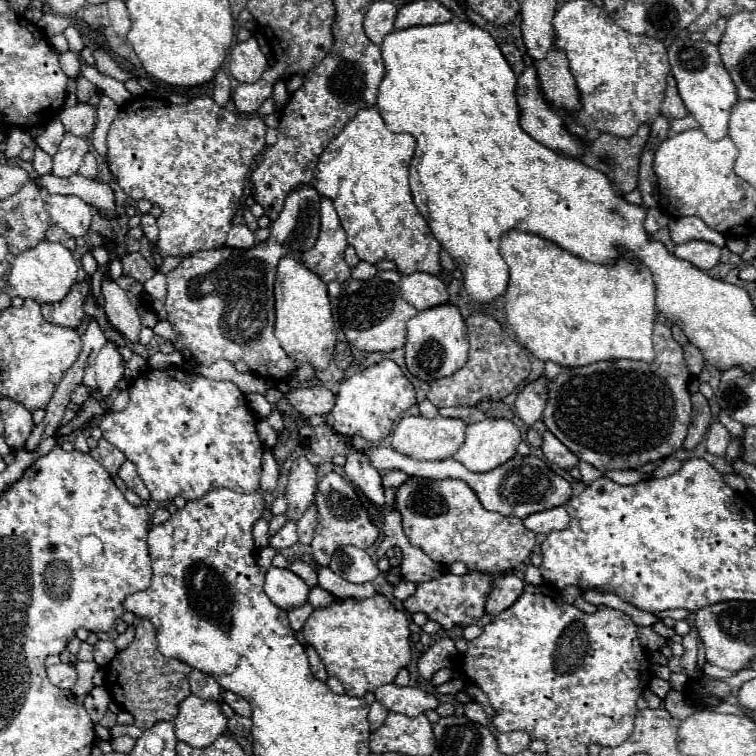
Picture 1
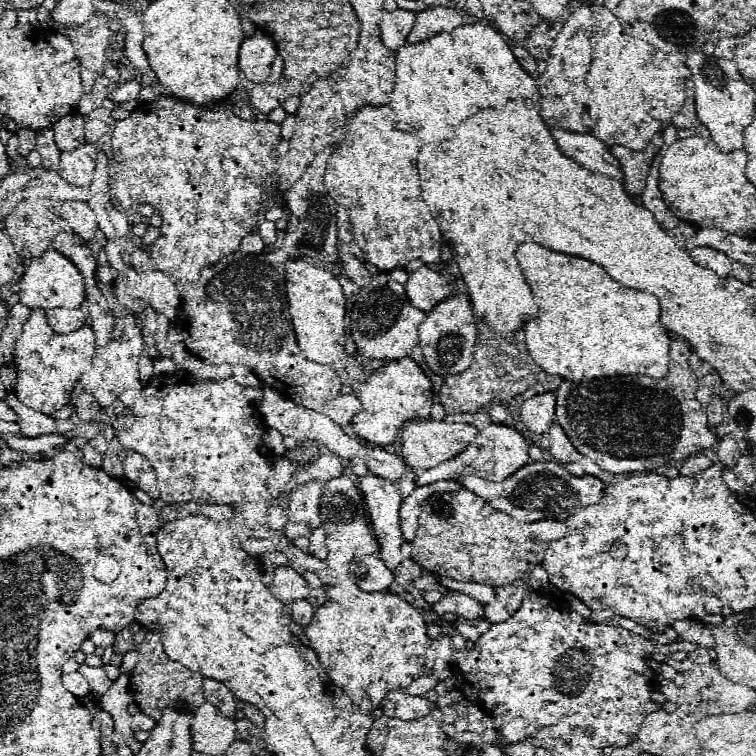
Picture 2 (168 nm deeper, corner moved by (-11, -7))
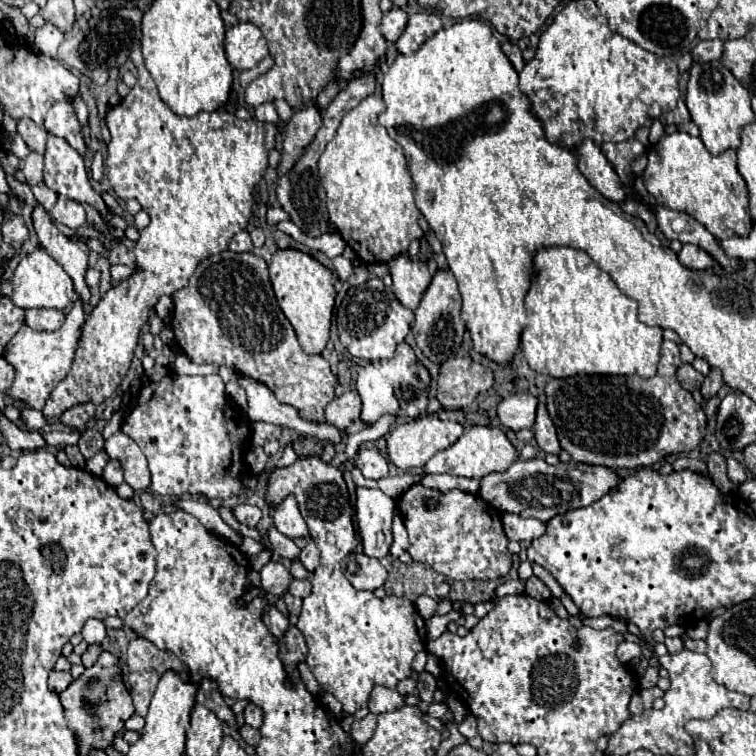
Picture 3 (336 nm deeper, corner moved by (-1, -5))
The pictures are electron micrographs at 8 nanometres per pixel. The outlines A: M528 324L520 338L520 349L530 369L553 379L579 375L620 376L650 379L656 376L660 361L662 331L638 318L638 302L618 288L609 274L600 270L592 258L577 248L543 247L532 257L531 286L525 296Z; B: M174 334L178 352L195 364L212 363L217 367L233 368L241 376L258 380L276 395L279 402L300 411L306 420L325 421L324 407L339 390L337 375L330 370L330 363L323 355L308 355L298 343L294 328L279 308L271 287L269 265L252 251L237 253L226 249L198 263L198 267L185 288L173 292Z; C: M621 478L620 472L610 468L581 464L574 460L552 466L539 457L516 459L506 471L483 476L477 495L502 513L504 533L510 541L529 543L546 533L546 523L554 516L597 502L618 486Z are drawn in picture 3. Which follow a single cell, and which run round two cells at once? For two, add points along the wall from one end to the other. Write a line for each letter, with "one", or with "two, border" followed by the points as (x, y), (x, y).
A: one
B: one
C: two, border (502, 514), (504, 512), (517, 513), (523, 517), (535, 517), (545, 523)

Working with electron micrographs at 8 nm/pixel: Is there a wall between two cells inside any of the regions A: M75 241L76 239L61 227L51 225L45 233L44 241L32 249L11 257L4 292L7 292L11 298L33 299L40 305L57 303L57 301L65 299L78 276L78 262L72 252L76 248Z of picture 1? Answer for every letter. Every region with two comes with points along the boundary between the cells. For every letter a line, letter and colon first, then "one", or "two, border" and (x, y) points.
A: two, border (45, 240), (60, 242), (71, 251)

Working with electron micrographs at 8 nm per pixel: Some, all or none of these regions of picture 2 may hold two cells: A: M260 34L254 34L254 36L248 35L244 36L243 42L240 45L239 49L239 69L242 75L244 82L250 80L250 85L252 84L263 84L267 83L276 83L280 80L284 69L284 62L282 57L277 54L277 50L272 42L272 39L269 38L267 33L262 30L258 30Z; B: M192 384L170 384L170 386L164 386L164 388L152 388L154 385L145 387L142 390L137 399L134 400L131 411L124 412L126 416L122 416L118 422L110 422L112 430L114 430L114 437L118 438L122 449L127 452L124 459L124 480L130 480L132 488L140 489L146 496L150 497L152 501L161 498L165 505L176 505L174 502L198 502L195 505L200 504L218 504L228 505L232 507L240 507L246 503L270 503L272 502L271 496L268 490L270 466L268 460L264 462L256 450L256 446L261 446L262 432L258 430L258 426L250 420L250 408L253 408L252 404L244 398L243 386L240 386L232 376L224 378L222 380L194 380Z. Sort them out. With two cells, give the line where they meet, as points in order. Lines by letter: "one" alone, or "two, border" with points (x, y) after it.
A: two, border (277, 54), (271, 60), (270, 71), (266, 81)
B: two, border (127, 453), (129, 451), (136, 451), (149, 462), (156, 476), (161, 497)

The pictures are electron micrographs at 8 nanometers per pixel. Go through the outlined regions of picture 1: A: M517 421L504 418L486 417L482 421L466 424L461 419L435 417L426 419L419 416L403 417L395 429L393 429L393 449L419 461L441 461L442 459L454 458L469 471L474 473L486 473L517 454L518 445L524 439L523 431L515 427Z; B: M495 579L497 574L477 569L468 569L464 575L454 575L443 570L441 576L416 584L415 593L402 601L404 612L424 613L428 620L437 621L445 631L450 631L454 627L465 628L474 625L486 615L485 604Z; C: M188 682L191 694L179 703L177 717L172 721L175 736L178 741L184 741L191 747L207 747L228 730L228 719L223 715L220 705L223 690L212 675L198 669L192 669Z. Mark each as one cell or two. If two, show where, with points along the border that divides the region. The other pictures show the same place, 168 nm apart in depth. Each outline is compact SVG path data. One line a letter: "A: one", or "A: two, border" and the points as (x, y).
A: two, border (468, 425), (465, 429), (463, 442), (453, 455), (454, 457)
B: one
C: two, border (191, 694), (206, 698), (220, 702)

